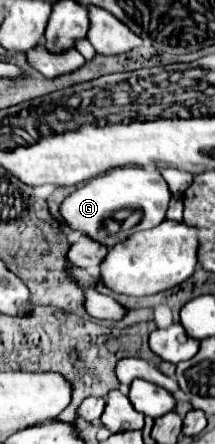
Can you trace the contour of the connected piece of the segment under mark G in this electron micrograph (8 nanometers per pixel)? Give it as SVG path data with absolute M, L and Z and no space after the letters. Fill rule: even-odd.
M118 167L118 169L112 169L112 171L104 173L104 175L98 175L98 177L90 179L86 185L78 187L70 197L64 199L64 203L60 205L60 213L62 213L62 219L74 231L86 233L94 241L112 247L112 245L120 243L122 237L128 237L134 231L150 229L150 227L156 227L158 223L162 223L162 219L166 219L170 197L172 197L170 187L164 181L160 169ZM122 209L138 209L138 211L142 211L142 219L132 229L124 229L124 231L118 229L114 235L110 235L106 223L108 223L110 215L114 215L114 213L118 213Z

